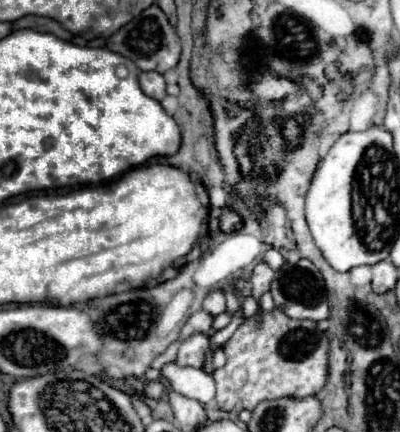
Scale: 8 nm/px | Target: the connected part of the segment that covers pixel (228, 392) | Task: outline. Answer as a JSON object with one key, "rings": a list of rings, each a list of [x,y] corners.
{"rings":[[[279,308],[271,314],[263,314],[261,324],[253,324],[251,328],[249,320],[243,320],[223,346],[227,364],[215,370],[217,406],[227,412],[239,412],[255,410],[255,406],[265,400],[317,394],[327,382],[327,346],[327,336],[315,322],[287,318]]]}

